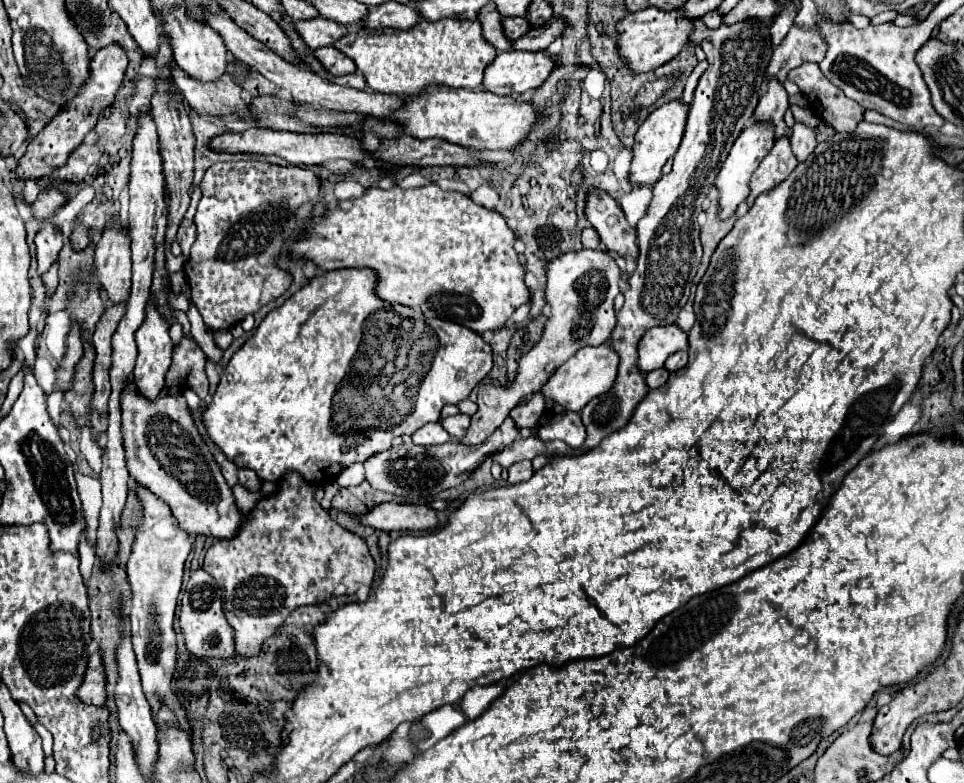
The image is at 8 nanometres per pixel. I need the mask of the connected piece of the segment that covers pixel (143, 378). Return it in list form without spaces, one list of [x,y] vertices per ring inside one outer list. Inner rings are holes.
[[[154,298],[148,300],[148,310],[146,310],[146,320],[142,322],[140,330],[136,332],[136,344],[138,344],[138,358],[136,358],[136,366],[134,366],[134,382],[136,382],[136,388],[146,396],[146,398],[156,398],[162,388],[164,388],[164,376],[170,368],[170,362],[172,362],[172,348],[174,348],[174,342],[168,334],[168,320],[158,312],[156,308],[156,302]]]

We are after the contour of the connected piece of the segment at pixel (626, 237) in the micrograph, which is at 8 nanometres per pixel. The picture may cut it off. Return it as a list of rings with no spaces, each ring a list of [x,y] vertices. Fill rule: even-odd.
[[[588,190],[586,216],[600,234],[602,244],[622,258],[638,258],[636,228],[628,224],[622,208],[602,190]]]

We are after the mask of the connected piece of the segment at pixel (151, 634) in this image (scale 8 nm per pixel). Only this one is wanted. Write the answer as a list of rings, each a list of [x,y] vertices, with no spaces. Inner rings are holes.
[[[136,486],[136,492],[144,504],[144,522],[136,530],[132,556],[126,564],[128,582],[132,586],[132,606],[130,606],[132,646],[136,652],[142,688],[150,702],[154,720],[158,718],[160,706],[168,706],[174,718],[178,720],[178,728],[186,730],[186,734],[192,740],[192,724],[188,712],[174,694],[174,690],[170,688],[176,668],[176,632],[174,632],[176,600],[182,584],[184,562],[192,550],[192,536],[178,528],[178,522],[172,516],[170,508],[164,506],[164,502],[160,502],[150,490]]]

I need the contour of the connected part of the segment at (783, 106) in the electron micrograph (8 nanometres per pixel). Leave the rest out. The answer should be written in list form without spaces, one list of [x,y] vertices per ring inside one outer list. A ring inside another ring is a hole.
[[[774,78],[766,80],[766,92],[760,96],[760,102],[756,106],[756,118],[758,120],[770,120],[776,128],[776,138],[788,134],[788,128],[784,124],[784,112],[788,110],[788,94],[784,90],[784,82],[776,82]]]

